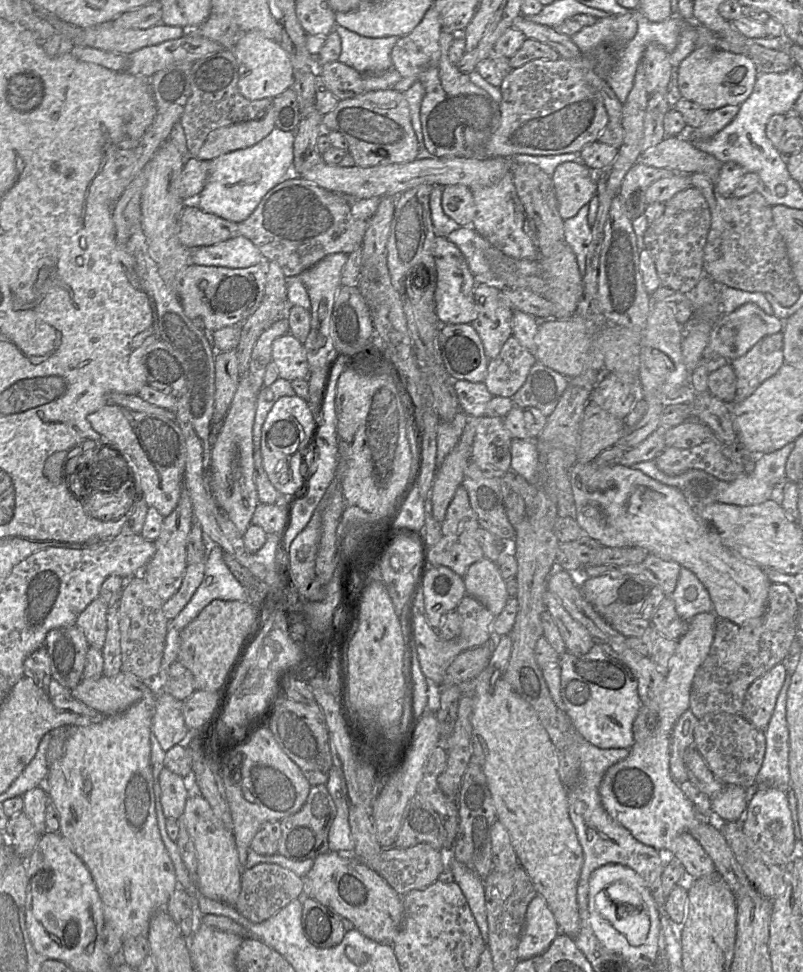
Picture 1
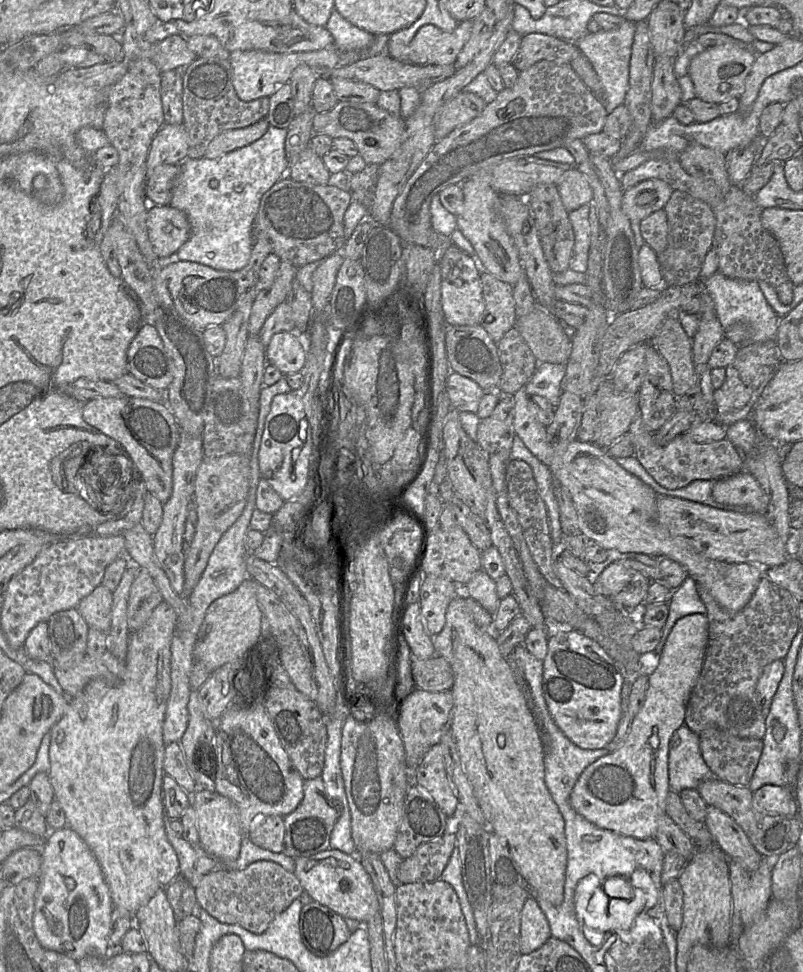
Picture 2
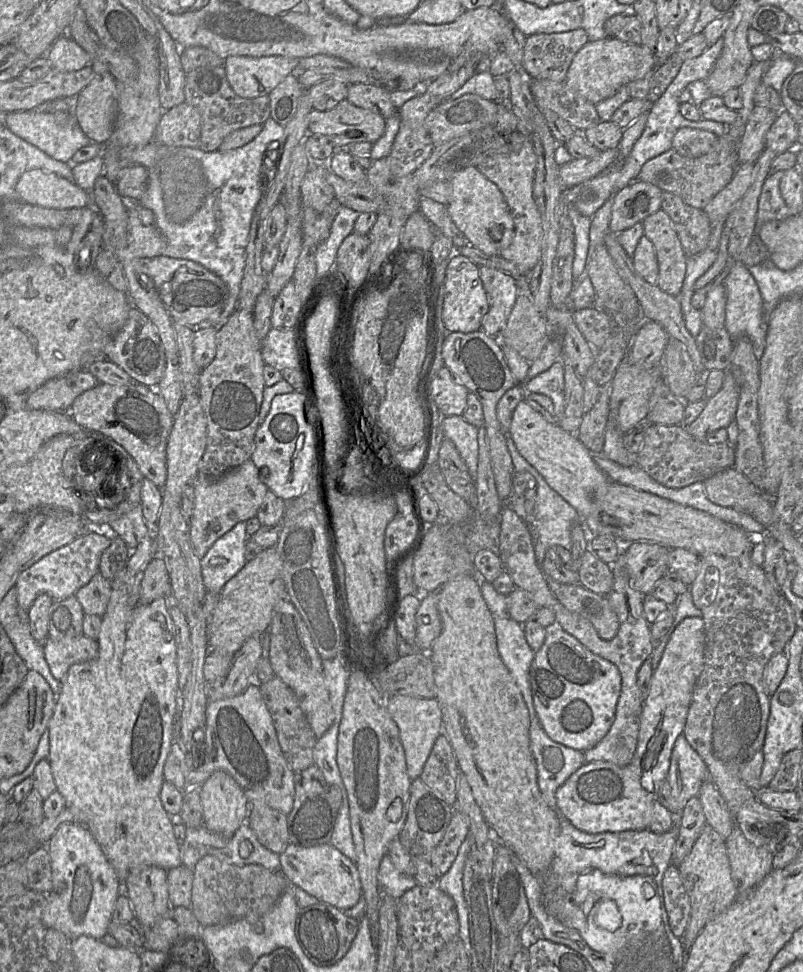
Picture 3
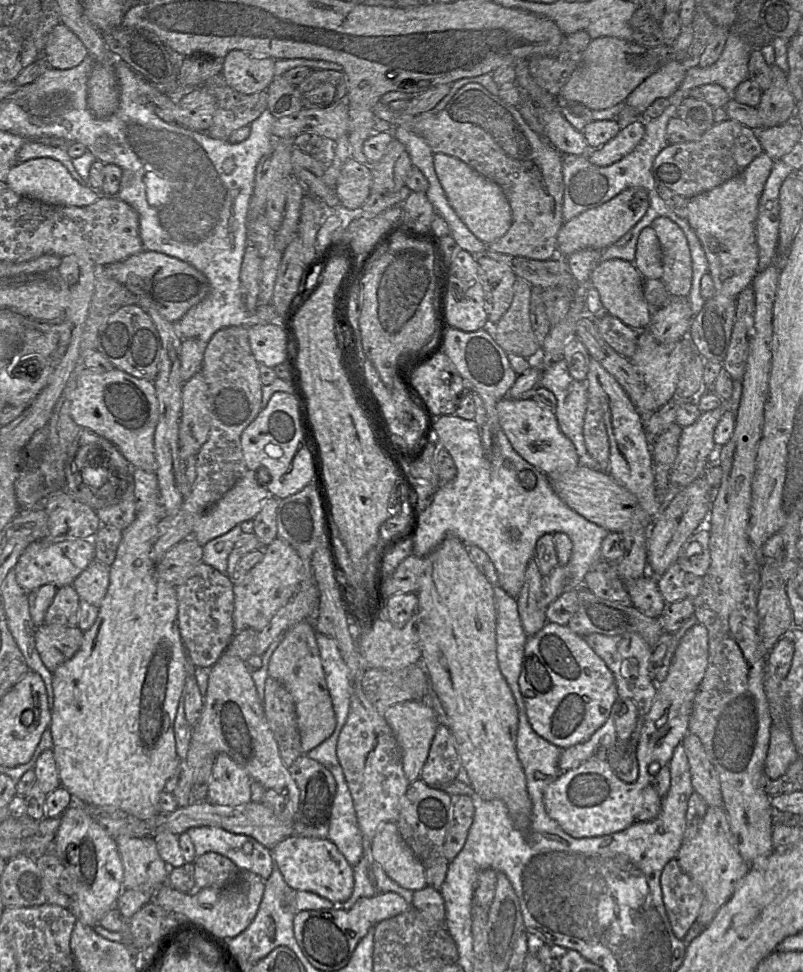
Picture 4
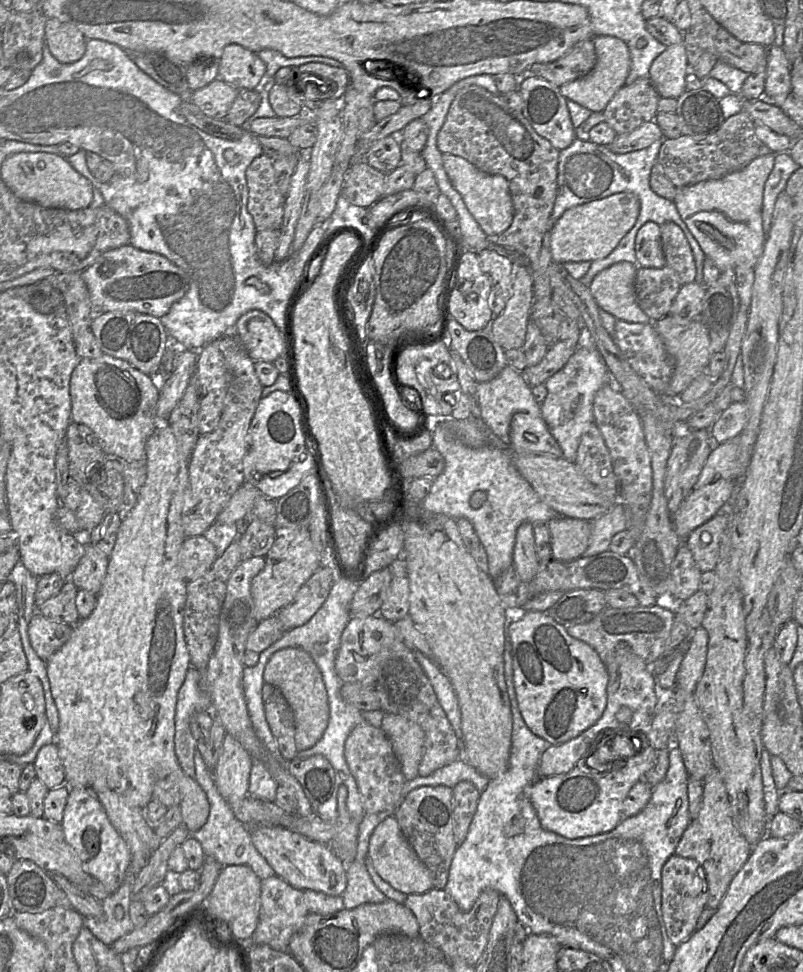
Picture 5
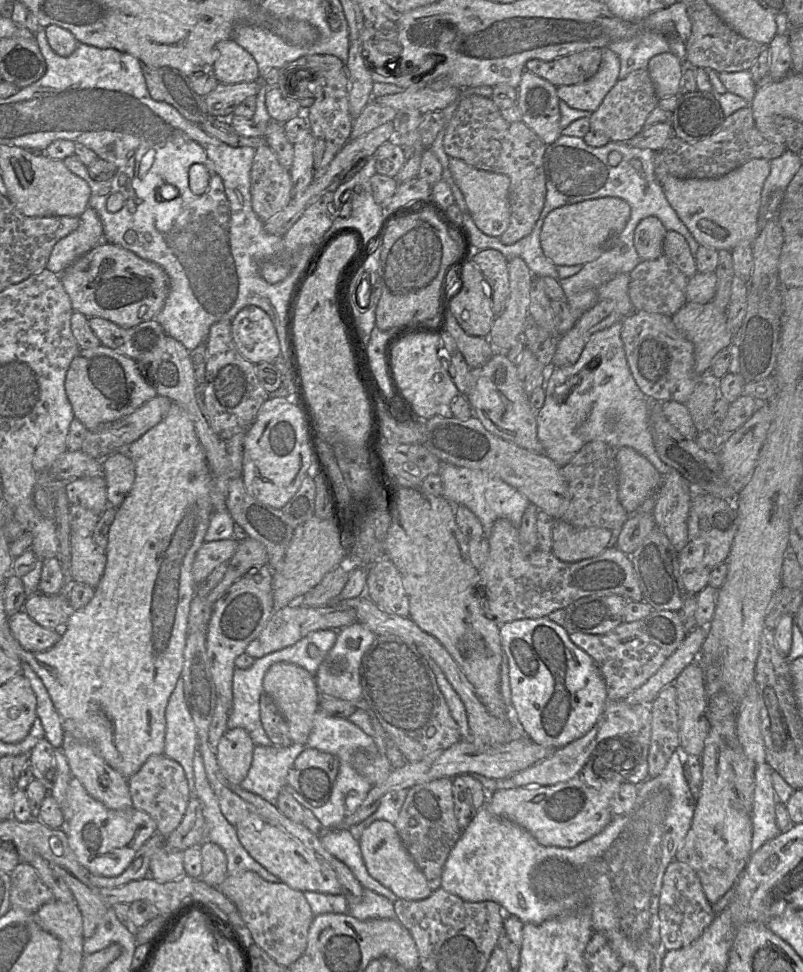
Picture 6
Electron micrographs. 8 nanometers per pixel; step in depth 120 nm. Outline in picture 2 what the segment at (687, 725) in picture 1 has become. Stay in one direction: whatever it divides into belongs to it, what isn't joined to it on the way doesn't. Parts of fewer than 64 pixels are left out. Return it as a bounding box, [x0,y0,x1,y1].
[669,724,717,793]

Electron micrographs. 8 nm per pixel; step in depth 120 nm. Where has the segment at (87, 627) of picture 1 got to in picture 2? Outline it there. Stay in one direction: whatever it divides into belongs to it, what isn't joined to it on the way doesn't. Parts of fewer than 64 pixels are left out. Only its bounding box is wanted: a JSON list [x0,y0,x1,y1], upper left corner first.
[77,584,113,633]

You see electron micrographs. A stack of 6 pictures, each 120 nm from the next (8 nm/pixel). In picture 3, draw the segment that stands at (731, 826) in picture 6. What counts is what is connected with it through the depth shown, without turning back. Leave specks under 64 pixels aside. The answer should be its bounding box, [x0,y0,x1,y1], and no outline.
[678,824,737,949]

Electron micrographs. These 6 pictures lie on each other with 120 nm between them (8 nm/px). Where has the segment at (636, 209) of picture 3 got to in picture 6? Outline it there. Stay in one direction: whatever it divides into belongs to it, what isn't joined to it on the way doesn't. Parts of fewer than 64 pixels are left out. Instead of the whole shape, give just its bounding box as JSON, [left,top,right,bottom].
[540,197,631,265]

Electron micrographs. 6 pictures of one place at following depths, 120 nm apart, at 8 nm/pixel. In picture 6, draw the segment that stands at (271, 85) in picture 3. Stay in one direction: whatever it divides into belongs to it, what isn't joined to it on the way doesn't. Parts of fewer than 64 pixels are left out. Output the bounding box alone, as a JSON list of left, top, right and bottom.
[212,40,260,84]

